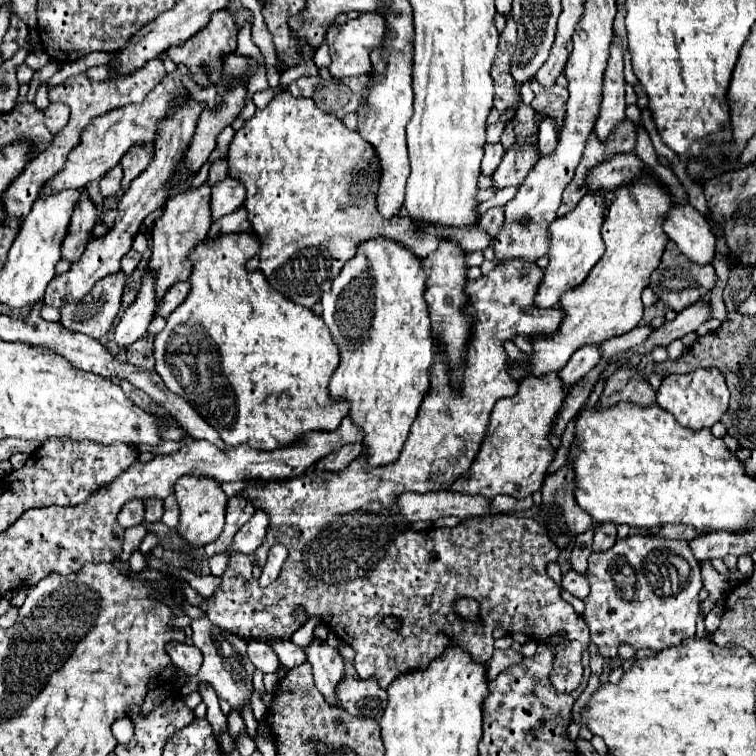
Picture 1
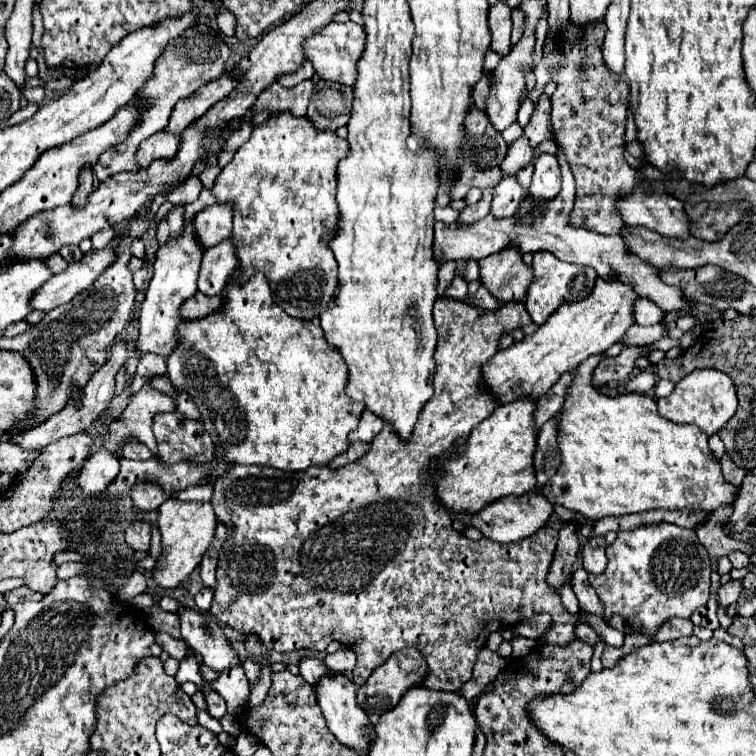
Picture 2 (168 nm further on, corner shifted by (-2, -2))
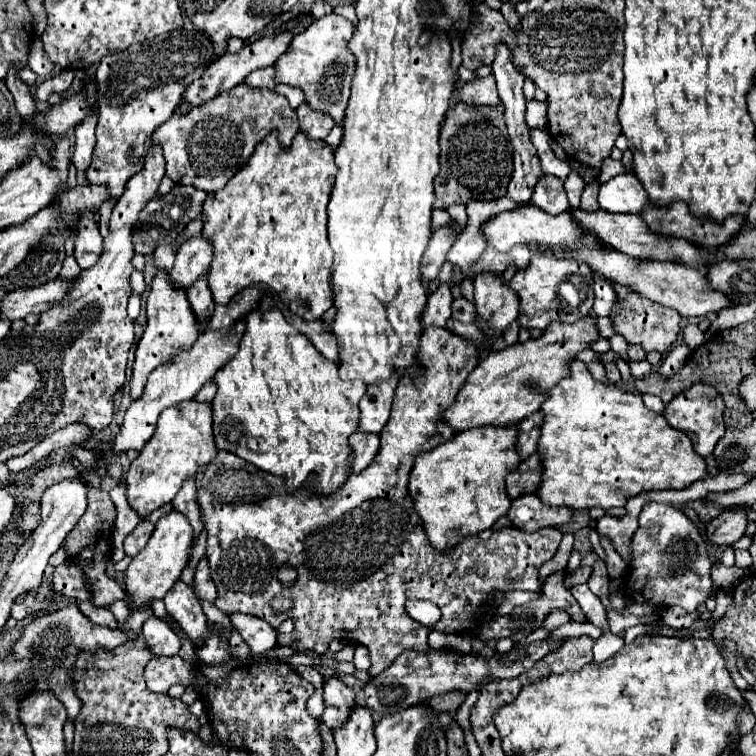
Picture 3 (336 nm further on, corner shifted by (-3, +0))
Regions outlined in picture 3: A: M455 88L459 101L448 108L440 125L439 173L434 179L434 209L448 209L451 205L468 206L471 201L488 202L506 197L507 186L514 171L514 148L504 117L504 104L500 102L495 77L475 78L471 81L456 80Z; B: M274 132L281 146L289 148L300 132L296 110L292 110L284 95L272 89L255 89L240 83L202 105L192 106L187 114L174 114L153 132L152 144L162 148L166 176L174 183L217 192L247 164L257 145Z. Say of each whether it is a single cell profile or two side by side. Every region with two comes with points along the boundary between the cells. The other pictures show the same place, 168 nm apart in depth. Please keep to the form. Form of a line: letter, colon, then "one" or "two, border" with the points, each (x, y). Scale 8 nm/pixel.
A: two, border (459, 101), (461, 100), (466, 104), (475, 106), (491, 105), (499, 102)
B: one

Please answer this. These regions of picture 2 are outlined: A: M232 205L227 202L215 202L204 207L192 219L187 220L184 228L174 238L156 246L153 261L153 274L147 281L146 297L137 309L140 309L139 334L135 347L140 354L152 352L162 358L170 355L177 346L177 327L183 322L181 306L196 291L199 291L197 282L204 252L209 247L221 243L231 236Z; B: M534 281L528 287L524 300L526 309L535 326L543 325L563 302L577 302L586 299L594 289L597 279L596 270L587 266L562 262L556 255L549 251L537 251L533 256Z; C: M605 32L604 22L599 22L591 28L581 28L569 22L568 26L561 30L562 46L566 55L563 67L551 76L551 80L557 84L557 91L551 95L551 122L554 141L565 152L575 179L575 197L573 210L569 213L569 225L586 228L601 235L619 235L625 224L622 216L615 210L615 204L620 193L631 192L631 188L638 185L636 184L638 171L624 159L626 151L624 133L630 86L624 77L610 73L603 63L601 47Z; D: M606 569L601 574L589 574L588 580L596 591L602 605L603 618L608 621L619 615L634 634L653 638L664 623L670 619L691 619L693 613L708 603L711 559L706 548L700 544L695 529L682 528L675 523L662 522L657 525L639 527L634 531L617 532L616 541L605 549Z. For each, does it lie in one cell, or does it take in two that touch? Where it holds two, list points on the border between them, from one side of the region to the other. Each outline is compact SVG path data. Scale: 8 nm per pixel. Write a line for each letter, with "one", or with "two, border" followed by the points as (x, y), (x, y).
A: two, border (193, 218), (197, 240), (205, 249)
B: one
C: one
D: one

